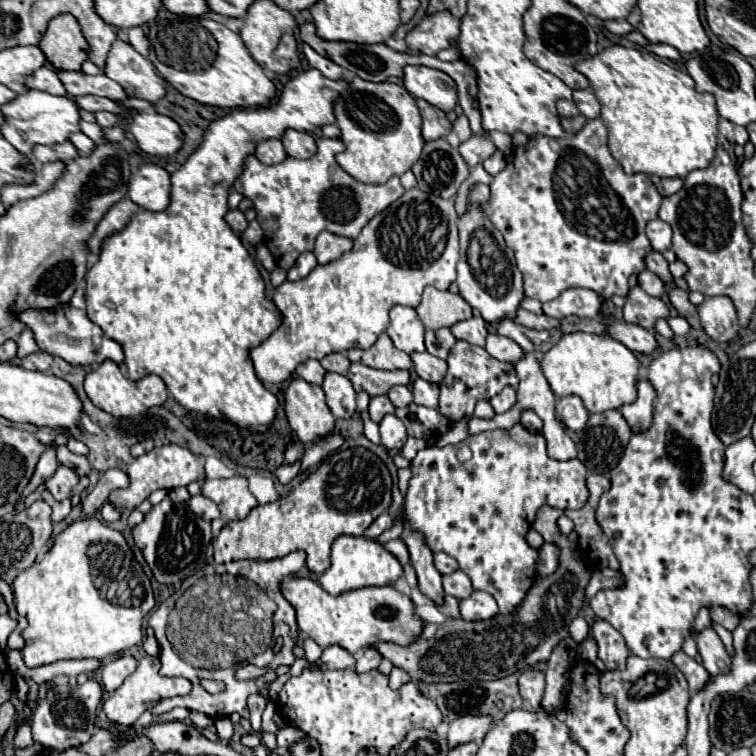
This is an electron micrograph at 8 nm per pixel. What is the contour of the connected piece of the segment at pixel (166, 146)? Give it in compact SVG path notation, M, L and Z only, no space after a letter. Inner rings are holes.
M135 112L129 130L137 146L149 156L173 156L183 144L179 124L159 112Z

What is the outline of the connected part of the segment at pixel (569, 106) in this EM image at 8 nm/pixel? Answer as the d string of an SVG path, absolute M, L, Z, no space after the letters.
M559 100L559 102L557 102L557 110L559 110L559 114L561 114L563 118L567 118L567 120L579 116L579 110L575 108L575 104L573 104L571 100Z

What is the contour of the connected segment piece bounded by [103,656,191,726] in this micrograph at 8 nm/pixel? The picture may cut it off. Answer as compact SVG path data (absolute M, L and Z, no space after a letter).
M145 656L137 662L137 670L125 678L125 682L103 702L103 710L107 714L109 722L121 724L121 726L129 726L133 724L145 710L149 710L151 706L155 706L155 702L171 698L171 696L185 696L191 692L191 682L185 678L167 678L159 674L157 668L157 658L153 656Z

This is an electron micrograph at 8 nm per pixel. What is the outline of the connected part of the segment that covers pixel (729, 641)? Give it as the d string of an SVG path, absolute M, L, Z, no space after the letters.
M714 622L712 628L717 632L719 637L721 638L728 654L730 656L734 655L733 638L731 632Z

